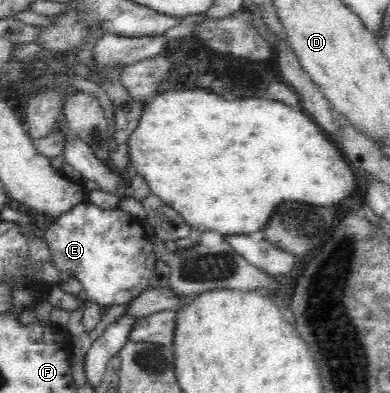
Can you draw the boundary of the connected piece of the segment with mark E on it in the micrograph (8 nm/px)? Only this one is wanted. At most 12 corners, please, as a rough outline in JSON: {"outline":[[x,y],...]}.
{"outline":[[88,200],[47,227],[89,301],[127,304],[159,261],[150,229]]}

